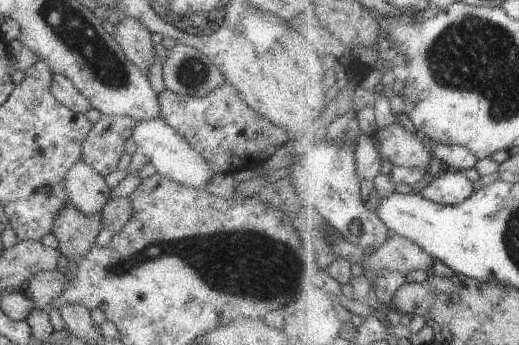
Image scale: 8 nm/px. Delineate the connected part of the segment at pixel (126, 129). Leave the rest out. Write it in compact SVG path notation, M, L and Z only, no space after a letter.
M102 116L86 134L80 148L80 161L105 176L116 170L123 146L131 136L135 121L128 116Z

